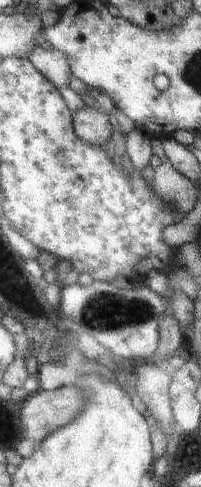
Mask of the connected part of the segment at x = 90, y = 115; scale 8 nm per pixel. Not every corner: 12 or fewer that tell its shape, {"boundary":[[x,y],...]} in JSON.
{"boundary":[[87,106],[75,115],[77,134],[106,147],[114,135],[109,115]]}

